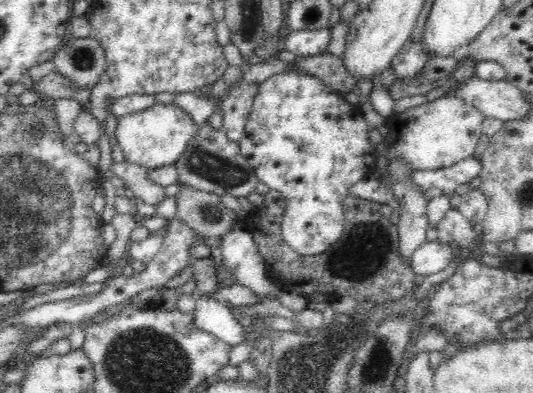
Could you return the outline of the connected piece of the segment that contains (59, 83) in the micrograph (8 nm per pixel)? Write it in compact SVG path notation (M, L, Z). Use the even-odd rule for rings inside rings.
M51 72L40 79L36 84L36 91L42 93L47 100L68 98L76 100L80 104L86 104L90 100L93 88L80 88L74 85L67 76L59 72Z

